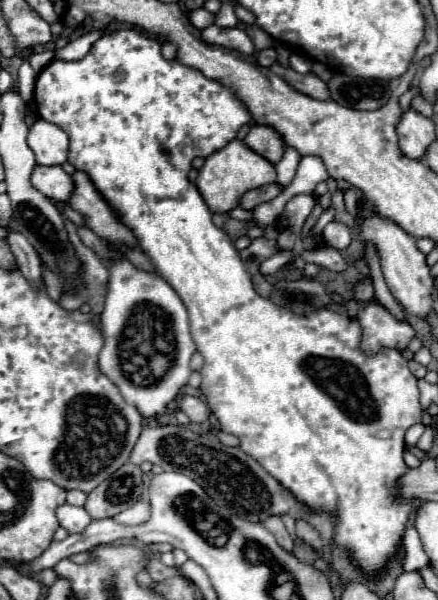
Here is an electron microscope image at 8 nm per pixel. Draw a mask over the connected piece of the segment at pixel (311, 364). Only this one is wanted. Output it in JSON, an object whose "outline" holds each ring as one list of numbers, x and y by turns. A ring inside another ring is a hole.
{"outline":[[117,29,103,33,101,39,97,39,87,55,77,61,63,61,53,59,43,71,37,75,33,101,37,107,37,113,41,119,49,123,57,123,67,135,69,135,69,163,77,169,89,175,95,189,103,195,103,199,111,205,119,221,133,231,133,235,139,241,139,247,151,257,155,271,177,291,181,301,185,303,189,311,189,323,191,323,191,337,197,345,197,351,203,355,203,369,201,369,201,391,213,411,213,415,219,419,221,429,225,433,237,435,241,439,241,451,257,459,265,471,269,471,283,487,289,487,297,499,303,503,309,503,309,507,333,507,337,511,337,527,335,527,335,543,349,549,353,557,359,561,359,565,367,573,377,573,387,559,397,551,397,545,401,543,401,535,405,531,405,521,409,517,411,503,401,503,395,493,395,481,407,471,407,465,403,463,403,451,405,451,405,431,421,421,421,405,419,405,419,387,415,375,407,367,407,359,397,349,379,349,375,355,365,355,361,349,361,325,357,319,351,319,349,315,331,311,331,309,317,309,305,315,297,315,285,307,277,307,271,299,265,299,255,293,251,275,245,269,245,263,241,261,237,249,233,247,231,239,213,225,213,213,209,211,207,203,203,201,197,187,187,179,187,173,191,169,191,161,195,157,207,157,213,151,225,147,231,139,237,137,237,131,249,123,251,115,247,107,233,95,231,89,227,89,217,79,207,79,201,71,183,65,179,59,163,59,161,55,161,41,153,39,139,29]]}

